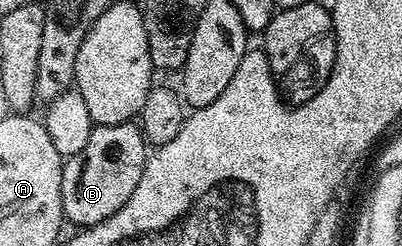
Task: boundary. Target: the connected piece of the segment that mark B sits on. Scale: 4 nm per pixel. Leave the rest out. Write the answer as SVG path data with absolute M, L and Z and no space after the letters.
M136 121L94 125L91 136L87 136L87 148L61 168L61 203L65 218L73 221L77 228L88 228L119 212L139 184L146 157L147 143Z

